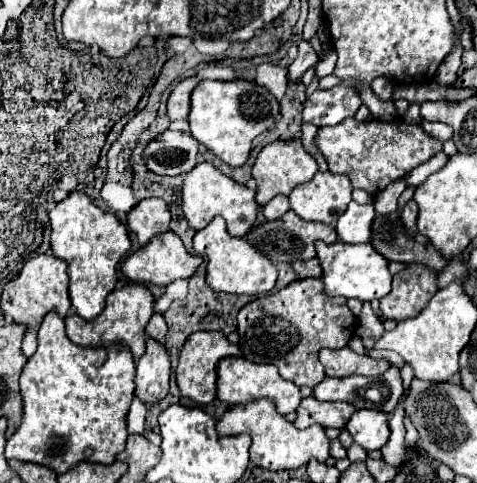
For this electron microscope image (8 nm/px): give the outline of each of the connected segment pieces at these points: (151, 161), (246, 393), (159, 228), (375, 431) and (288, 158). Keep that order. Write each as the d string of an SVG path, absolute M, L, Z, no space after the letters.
M160 132L142 152L146 168L160 176L186 174L196 166L198 142L188 132Z
M230 356L230 358L224 358L224 360L218 362L216 374L218 374L218 380L216 380L218 400L224 402L226 406L248 404L248 402L252 402L252 400L270 398L280 414L288 414L288 412L294 412L294 410L298 408L300 400L302 400L300 388L298 388L294 382L284 380L284 378L278 374L278 368L276 368L274 364L254 364L254 362L246 360L246 358Z
M144 198L128 214L128 230L134 232L140 246L144 246L154 234L166 232L168 224L168 204L160 198Z
M356 410L346 424L354 442L364 450L380 450L388 436L388 422L382 410Z
M296 138L296 140L278 140L278 142L272 142L272 144L264 146L264 148L258 152L256 162L254 162L254 166L252 166L252 178L254 178L256 184L258 184L258 188L256 188L256 202L258 202L260 206L264 206L264 204L270 202L276 194L288 196L294 186L312 180L312 176L314 176L316 172L318 172L318 164L316 164L316 160L304 150L300 138Z

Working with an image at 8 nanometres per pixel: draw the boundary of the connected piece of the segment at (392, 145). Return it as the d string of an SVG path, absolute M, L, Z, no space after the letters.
M354 118L336 126L320 128L316 134L316 146L324 154L332 174L346 174L354 188L362 188L372 196L442 150L442 142L426 134L418 124L406 124L404 120L356 122Z

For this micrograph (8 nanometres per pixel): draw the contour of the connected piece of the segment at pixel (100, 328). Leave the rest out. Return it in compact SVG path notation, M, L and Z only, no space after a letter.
M126 284L126 286L108 294L106 308L94 320L88 322L80 316L68 316L66 318L66 334L74 344L84 346L84 348L86 346L88 348L106 348L110 344L124 344L130 348L134 360L138 360L140 354L144 352L144 344L146 344L144 324L152 316L152 306L154 306L154 296L150 294L150 290L146 286Z

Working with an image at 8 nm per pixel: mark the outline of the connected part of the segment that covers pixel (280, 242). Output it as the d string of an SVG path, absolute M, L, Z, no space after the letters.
M288 210L286 216L278 218L278 220L268 220L264 224L254 224L248 232L246 232L246 242L250 246L254 246L260 254L264 254L266 258L270 258L272 262L294 262L294 260L308 260L314 258L314 242L322 240L322 242L336 242L336 232L332 224L320 224L320 222L306 222L302 218L298 218L298 214L294 214L292 210Z

